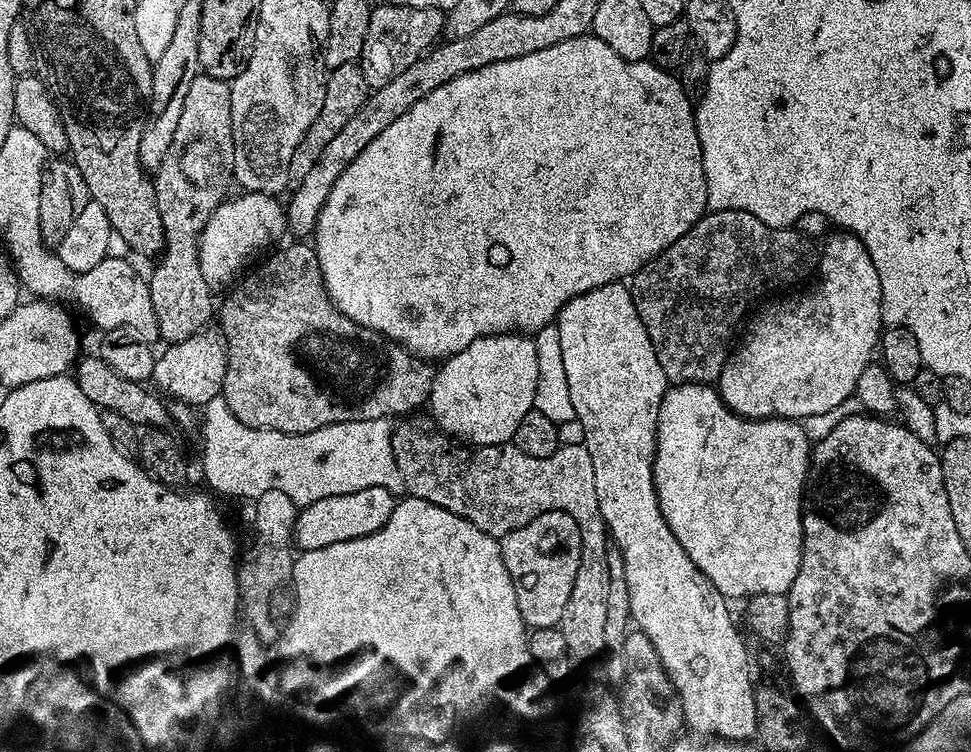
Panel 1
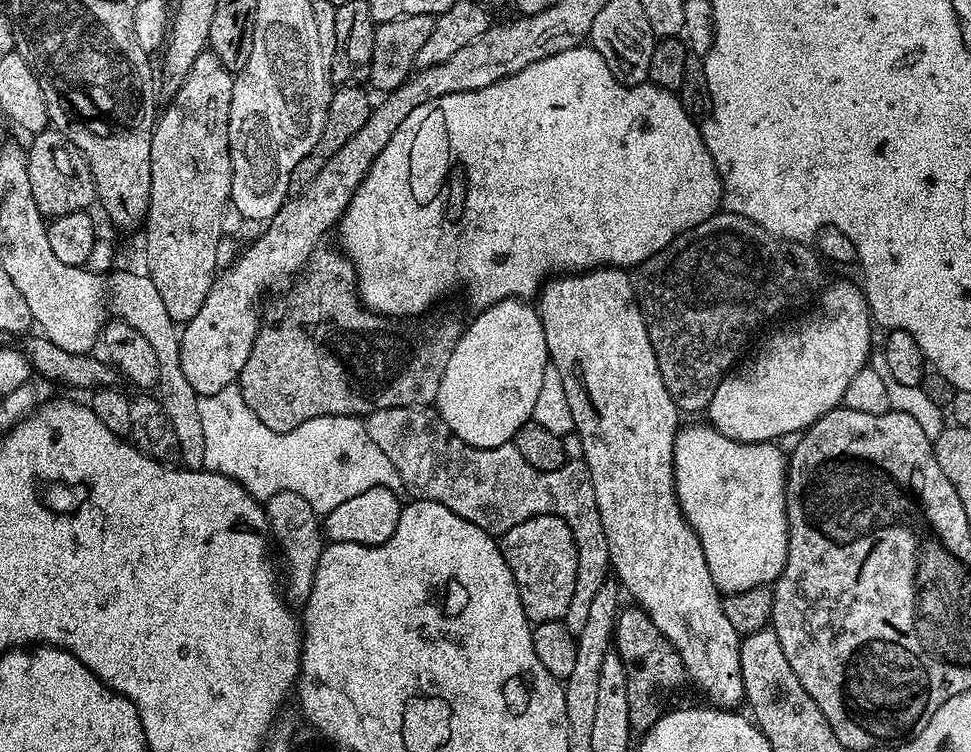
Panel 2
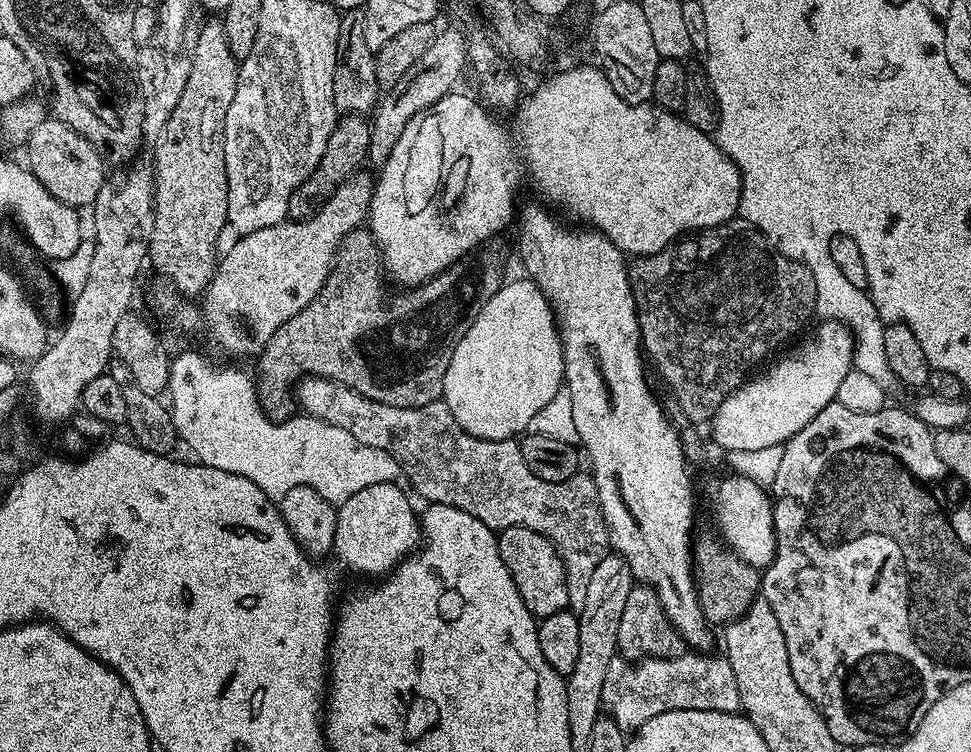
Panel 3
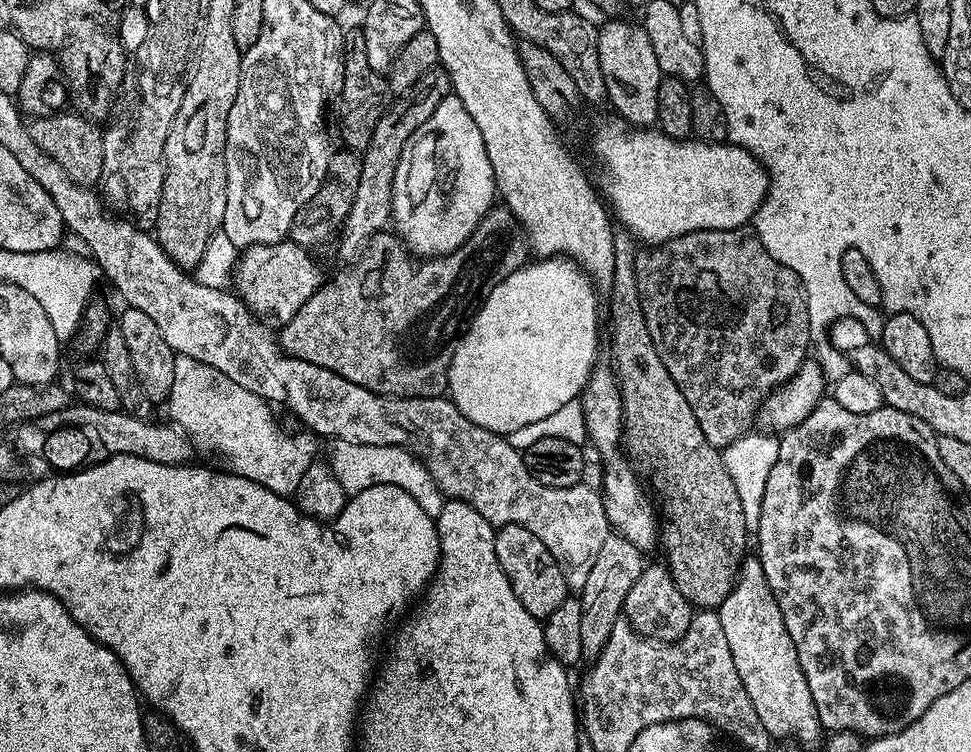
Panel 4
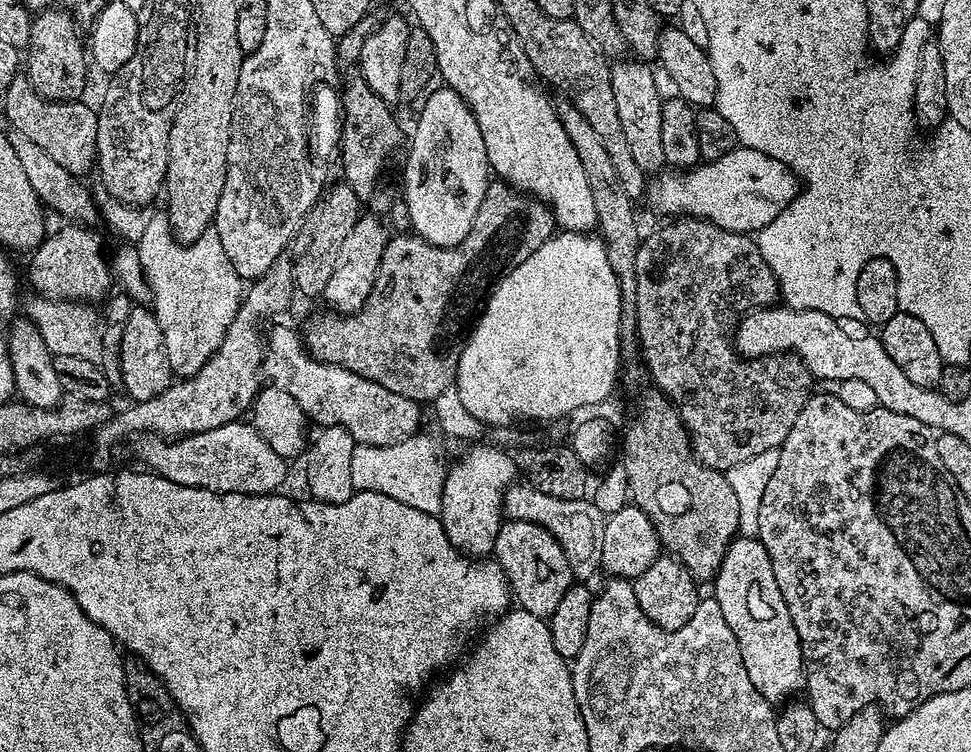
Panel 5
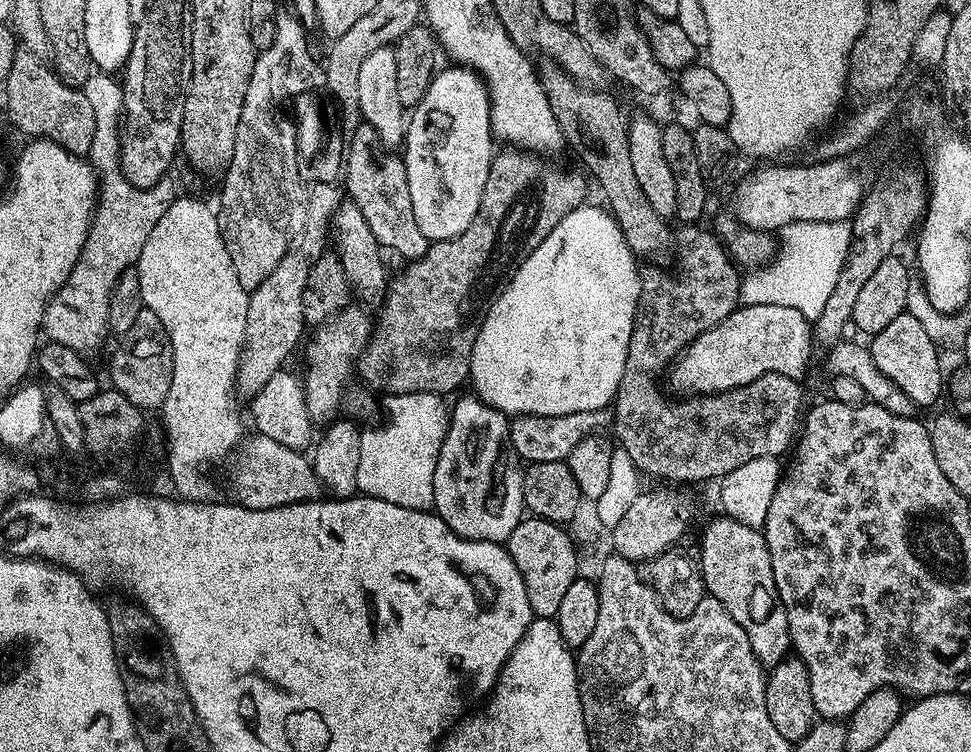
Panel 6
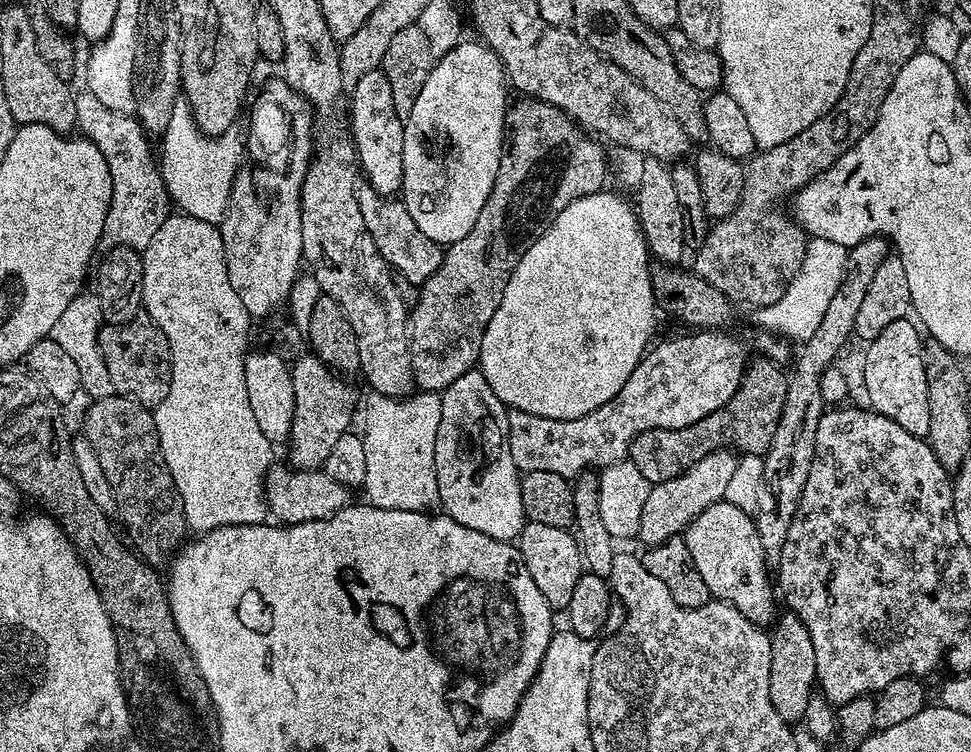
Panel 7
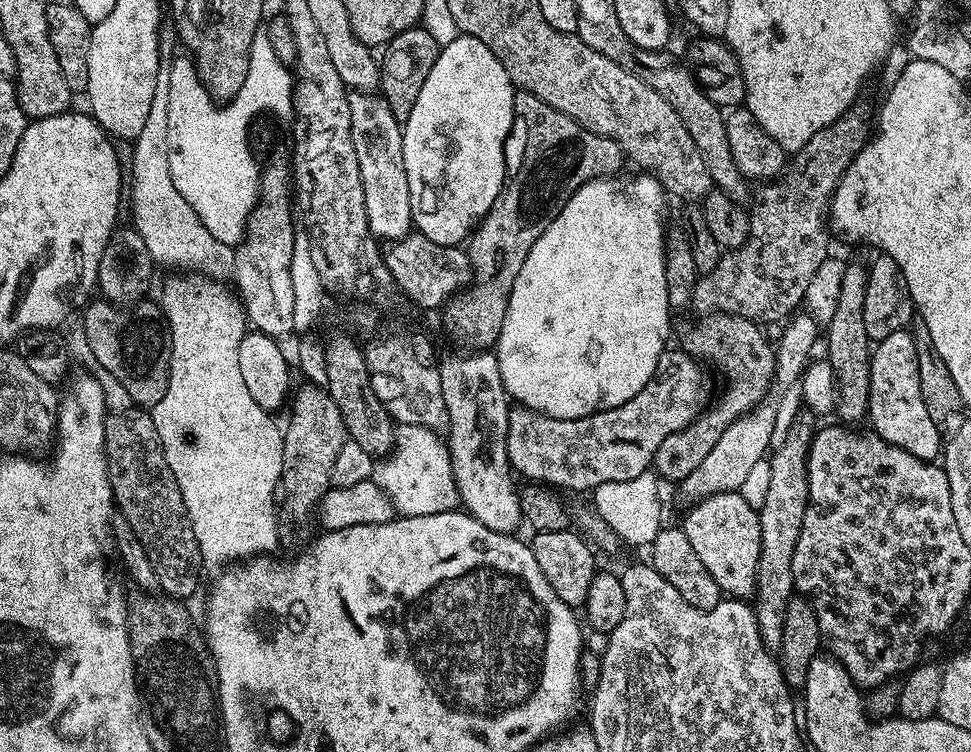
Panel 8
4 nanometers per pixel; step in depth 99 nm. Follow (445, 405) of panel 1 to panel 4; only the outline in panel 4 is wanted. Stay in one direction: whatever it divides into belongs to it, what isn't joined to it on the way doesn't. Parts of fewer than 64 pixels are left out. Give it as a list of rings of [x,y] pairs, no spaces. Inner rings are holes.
[[[562,256],[537,259],[507,276],[493,290],[490,298],[486,298],[486,302],[480,308],[480,313],[476,315],[474,322],[469,326],[468,333],[458,342],[458,346],[454,350],[454,358],[450,362],[450,370],[448,371],[447,395],[456,405],[456,409],[467,420],[486,430],[507,434],[514,430],[522,430],[522,426],[530,426],[530,422],[538,422],[542,418],[547,418],[549,414],[556,413],[561,406],[566,406],[566,402],[577,399],[583,393],[584,387],[588,385],[588,380],[592,377],[598,364],[596,355],[600,352],[600,310],[602,314],[602,304],[600,306],[596,301],[596,292],[598,293],[598,288],[592,277],[588,273],[582,272],[579,264]]]

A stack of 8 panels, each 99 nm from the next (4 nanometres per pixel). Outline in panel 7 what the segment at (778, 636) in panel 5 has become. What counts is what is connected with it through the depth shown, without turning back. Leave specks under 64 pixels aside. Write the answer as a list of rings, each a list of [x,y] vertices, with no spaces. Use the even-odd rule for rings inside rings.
[[[723,499],[702,510],[702,514],[698,514],[694,522],[690,522],[690,526],[684,529],[682,535],[686,546],[690,546],[690,558],[694,558],[694,566],[698,566],[698,574],[702,574],[702,582],[706,582],[709,597],[723,600],[724,603],[734,606],[750,622],[761,626],[771,625],[777,619],[774,584],[773,581],[772,584],[768,581],[770,565],[762,550],[762,538],[758,534],[752,514],[738,509],[731,502]]]

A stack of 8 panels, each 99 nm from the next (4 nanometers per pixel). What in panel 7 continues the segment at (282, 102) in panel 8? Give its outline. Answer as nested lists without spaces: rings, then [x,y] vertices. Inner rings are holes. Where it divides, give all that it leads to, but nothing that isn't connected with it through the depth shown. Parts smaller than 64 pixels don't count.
[[[177,100],[174,114],[170,114],[170,126],[162,134],[164,145],[158,153],[158,167],[171,203],[176,204],[185,216],[202,218],[216,224],[224,219],[228,208],[232,183],[239,170],[239,142],[232,134],[207,136],[198,127],[188,101]]]

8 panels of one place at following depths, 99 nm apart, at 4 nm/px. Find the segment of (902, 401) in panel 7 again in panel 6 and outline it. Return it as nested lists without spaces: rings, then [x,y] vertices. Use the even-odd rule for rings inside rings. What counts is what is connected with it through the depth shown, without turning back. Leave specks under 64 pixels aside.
[[[904,311],[886,326],[878,335],[871,337],[870,351],[874,358],[874,366],[910,398],[917,409],[928,408],[936,399],[941,399],[946,388],[946,376],[940,373],[940,352],[937,341],[926,334],[926,326],[918,322],[909,312]]]

